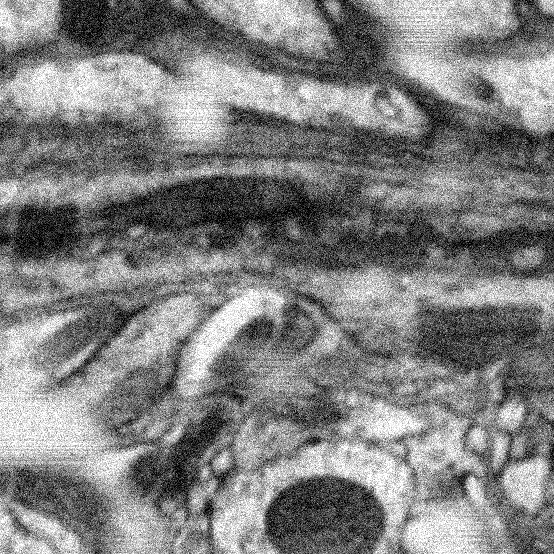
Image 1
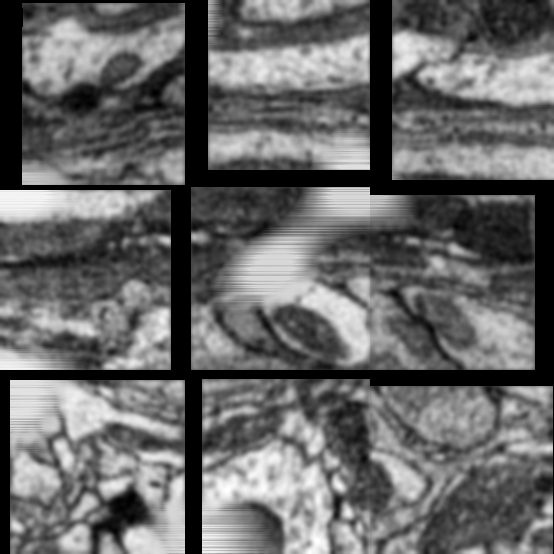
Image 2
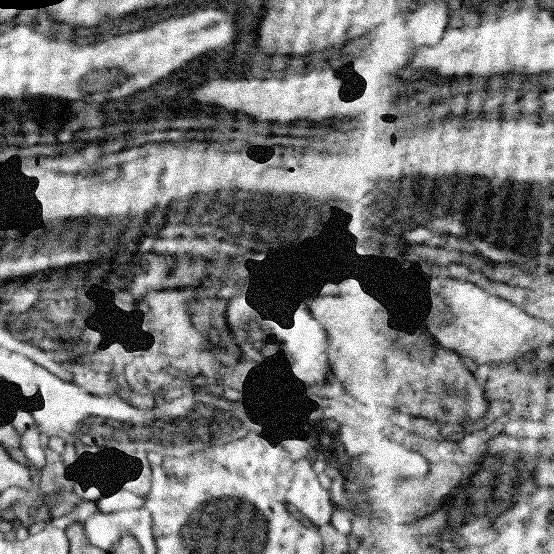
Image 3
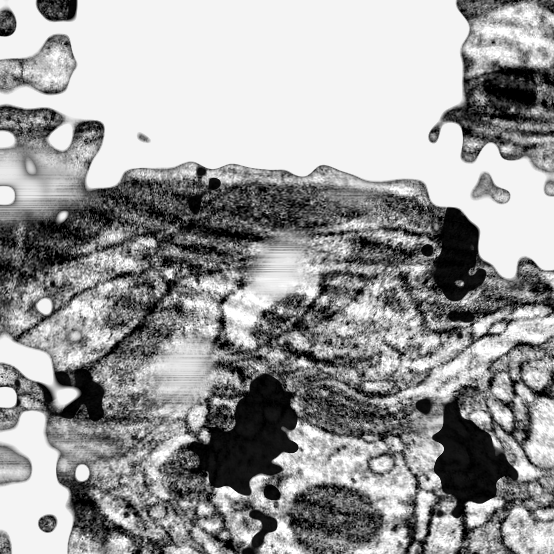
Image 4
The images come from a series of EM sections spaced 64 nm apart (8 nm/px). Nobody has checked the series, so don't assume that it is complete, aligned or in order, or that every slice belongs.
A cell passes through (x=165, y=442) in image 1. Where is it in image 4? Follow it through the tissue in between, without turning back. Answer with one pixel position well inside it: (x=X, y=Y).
(x=197, y=416)

